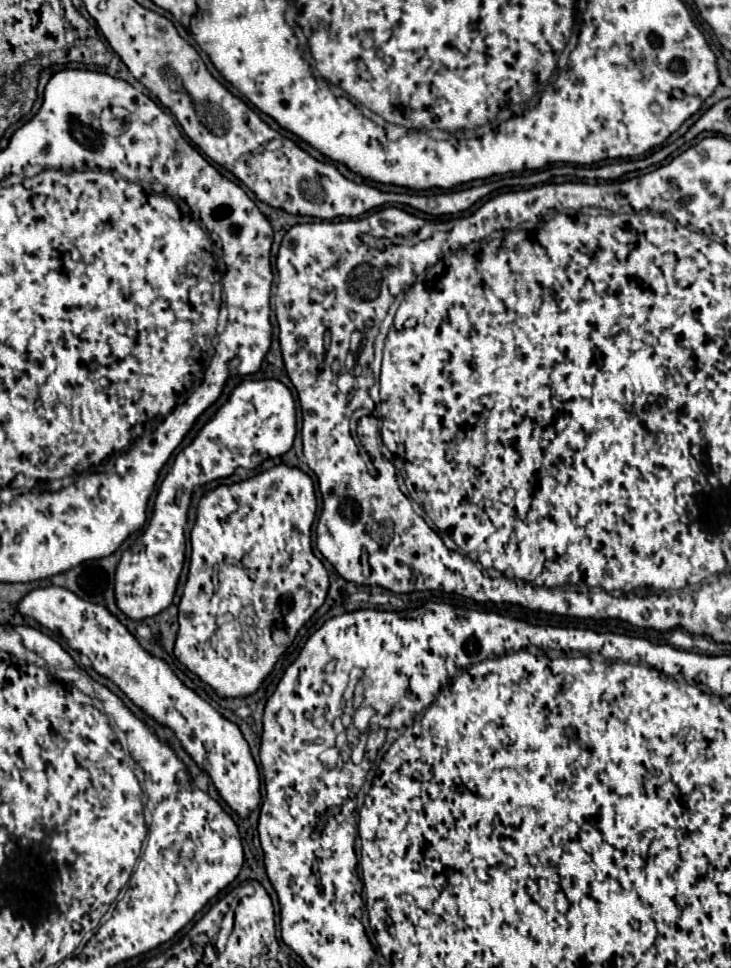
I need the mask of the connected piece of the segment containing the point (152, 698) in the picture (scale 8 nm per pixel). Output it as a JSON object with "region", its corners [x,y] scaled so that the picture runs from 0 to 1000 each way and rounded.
{"region":[[[66,605],[36,614],[27,620],[25,630],[36,636],[44,636],[71,653],[79,651],[96,669],[123,680],[134,696],[153,702],[186,729],[192,729],[211,744],[235,752],[252,775],[279,798],[285,798],[301,822],[326,843],[337,845],[356,831],[356,798],[328,752],[306,742],[298,733],[293,733],[265,713],[252,709],[252,705],[222,680],[213,680],[197,671],[175,653],[175,649],[156,634],[150,634],[145,626],[112,620],[90,607]]]}

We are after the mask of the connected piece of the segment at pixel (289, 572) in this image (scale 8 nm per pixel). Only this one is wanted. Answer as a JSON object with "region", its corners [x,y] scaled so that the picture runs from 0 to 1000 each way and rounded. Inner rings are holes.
{"region":[[[389,479],[361,486],[337,498],[298,502],[271,519],[271,533],[260,552],[260,591],[246,620],[246,651],[238,676],[306,721],[350,715],[416,643],[443,624],[449,591],[430,574],[424,560],[432,525],[424,492]]]}

